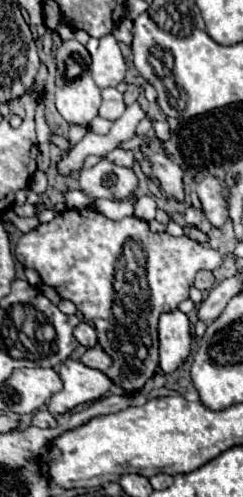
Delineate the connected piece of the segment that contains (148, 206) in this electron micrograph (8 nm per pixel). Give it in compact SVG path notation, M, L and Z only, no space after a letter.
M141 196L137 200L137 204L135 204L135 216L141 218L141 220L145 220L145 222L149 222L149 220L155 218L155 210L157 210L155 208L155 200L149 198L149 196Z

